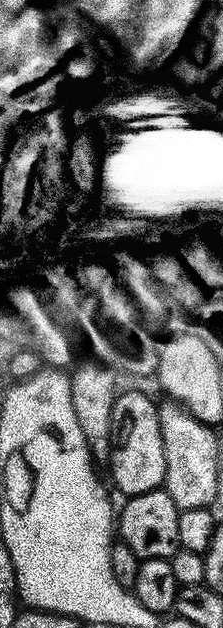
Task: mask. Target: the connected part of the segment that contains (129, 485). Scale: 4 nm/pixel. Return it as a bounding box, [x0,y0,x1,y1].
[110,390,166,498]

